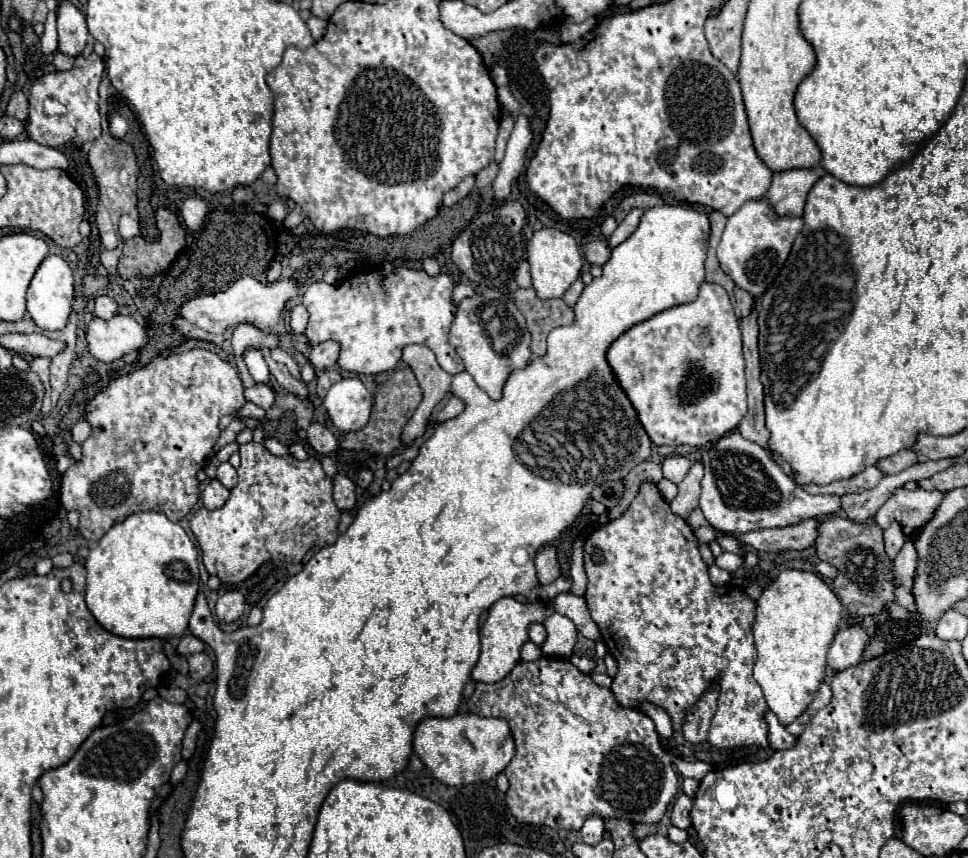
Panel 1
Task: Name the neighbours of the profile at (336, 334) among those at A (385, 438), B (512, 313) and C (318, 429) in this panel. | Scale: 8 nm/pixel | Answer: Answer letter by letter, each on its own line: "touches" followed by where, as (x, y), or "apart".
A: touches (392, 370)
B: touches (450, 342)
C: apart

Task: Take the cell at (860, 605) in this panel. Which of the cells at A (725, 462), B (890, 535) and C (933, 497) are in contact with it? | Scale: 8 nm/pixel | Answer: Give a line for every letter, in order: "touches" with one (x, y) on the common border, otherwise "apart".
A: touches (829, 515)
B: touches (884, 548)
C: touches (878, 525)

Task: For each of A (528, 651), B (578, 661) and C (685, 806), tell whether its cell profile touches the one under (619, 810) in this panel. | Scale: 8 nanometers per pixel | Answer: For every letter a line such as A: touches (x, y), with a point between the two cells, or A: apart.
A: touches (530, 660)
B: touches (577, 668)
C: touches (672, 801)

